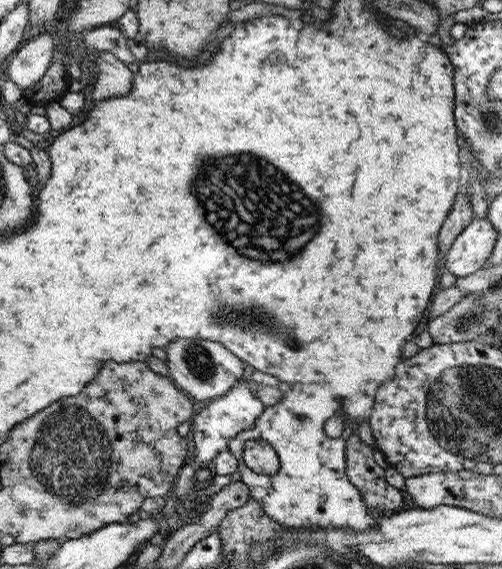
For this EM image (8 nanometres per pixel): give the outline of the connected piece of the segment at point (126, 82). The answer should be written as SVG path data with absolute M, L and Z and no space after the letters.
M102 52L96 58L98 74L94 83L84 84L85 116L75 118L75 124L83 122L96 102L109 97L125 96L131 92L134 67L127 66L112 52Z

